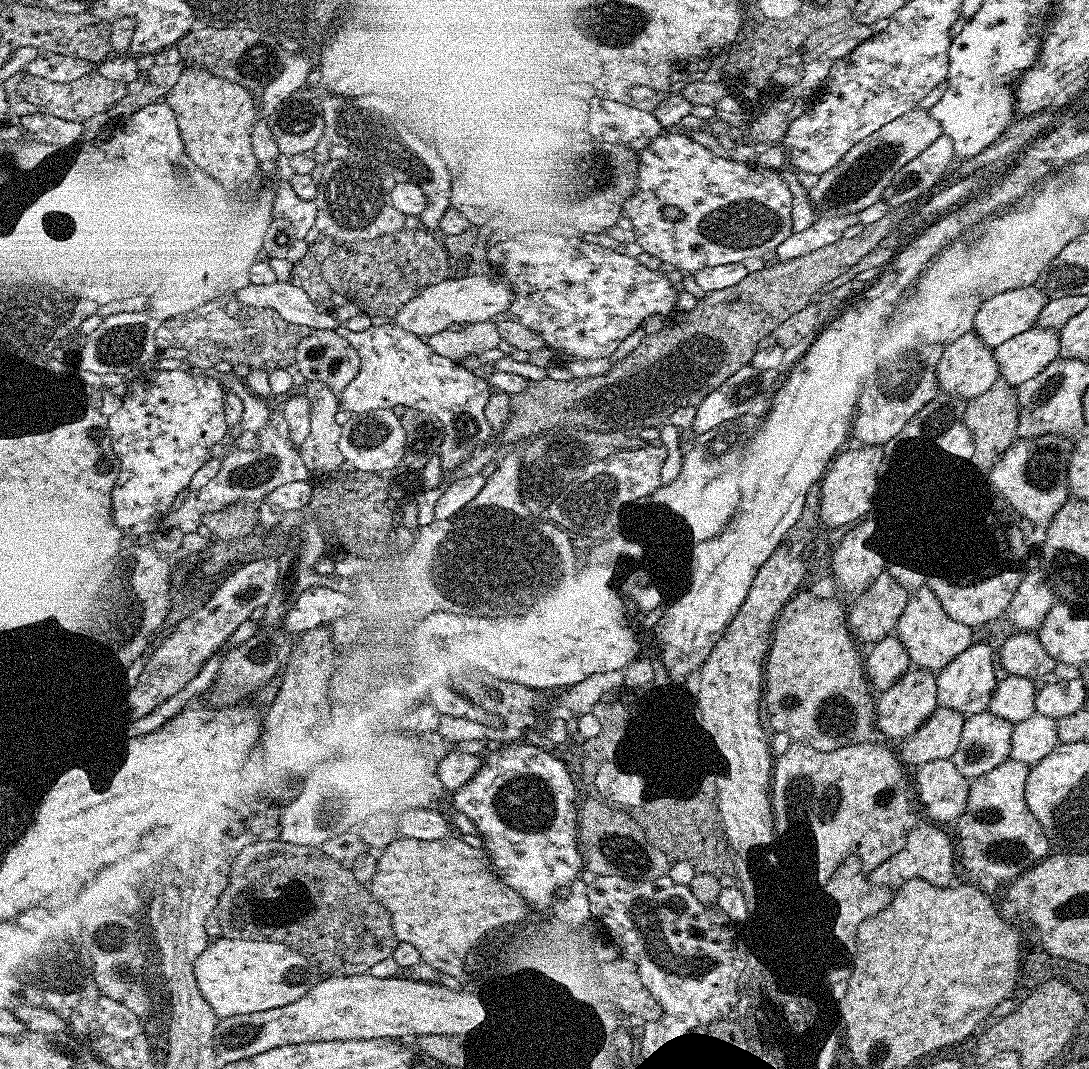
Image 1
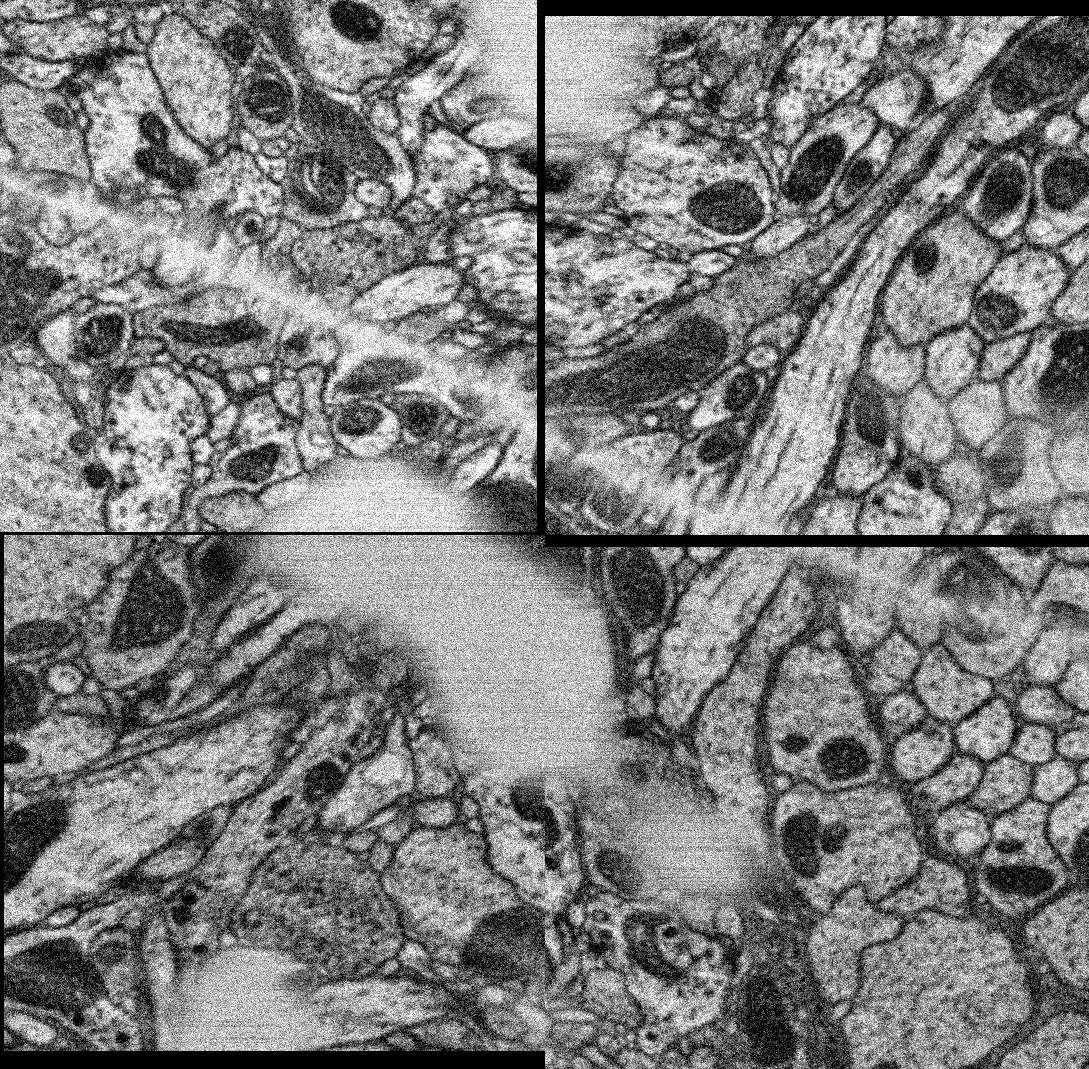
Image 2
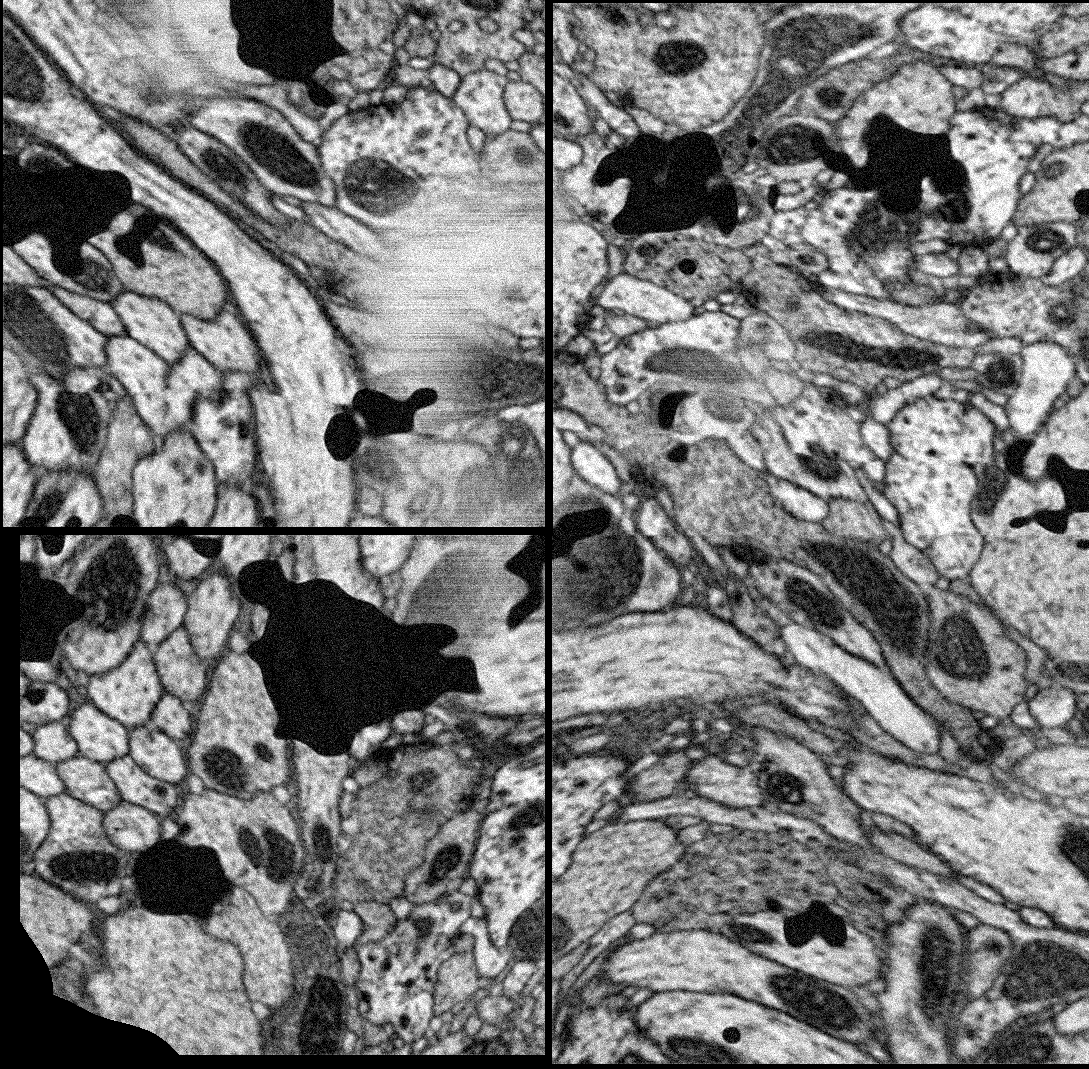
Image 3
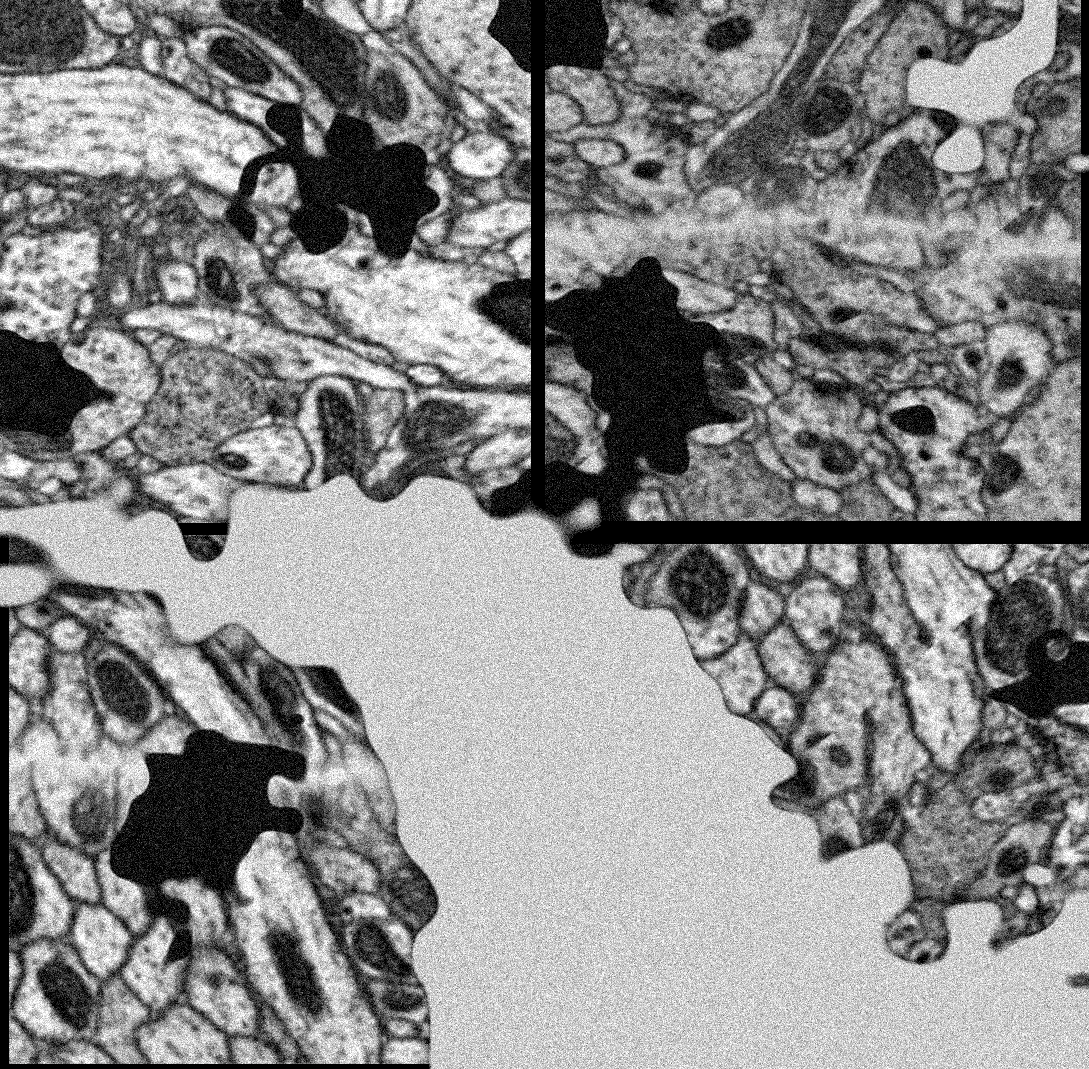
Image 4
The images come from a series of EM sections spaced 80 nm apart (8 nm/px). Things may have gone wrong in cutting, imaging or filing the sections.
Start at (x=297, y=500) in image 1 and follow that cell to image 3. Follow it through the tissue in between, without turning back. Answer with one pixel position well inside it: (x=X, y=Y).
(x=795, y=501)

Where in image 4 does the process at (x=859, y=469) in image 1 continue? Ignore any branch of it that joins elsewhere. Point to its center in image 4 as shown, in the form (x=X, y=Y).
(x=834, y=549)

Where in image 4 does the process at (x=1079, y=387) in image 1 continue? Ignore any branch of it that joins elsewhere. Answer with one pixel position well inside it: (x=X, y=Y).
(x=57, y=1001)

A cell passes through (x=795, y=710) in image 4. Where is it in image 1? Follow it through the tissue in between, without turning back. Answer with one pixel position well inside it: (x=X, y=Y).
(x=884, y=667)

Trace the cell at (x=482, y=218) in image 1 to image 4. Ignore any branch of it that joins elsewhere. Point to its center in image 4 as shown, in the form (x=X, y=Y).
(x=650, y=179)

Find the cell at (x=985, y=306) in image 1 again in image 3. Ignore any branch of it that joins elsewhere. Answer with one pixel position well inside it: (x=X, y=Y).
(x=153, y=323)

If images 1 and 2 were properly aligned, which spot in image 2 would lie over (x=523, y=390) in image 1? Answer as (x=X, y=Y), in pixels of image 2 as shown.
(x=503, y=360)

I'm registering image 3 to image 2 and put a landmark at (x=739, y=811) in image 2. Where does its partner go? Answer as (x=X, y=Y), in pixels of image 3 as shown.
(x=317, y=818)

